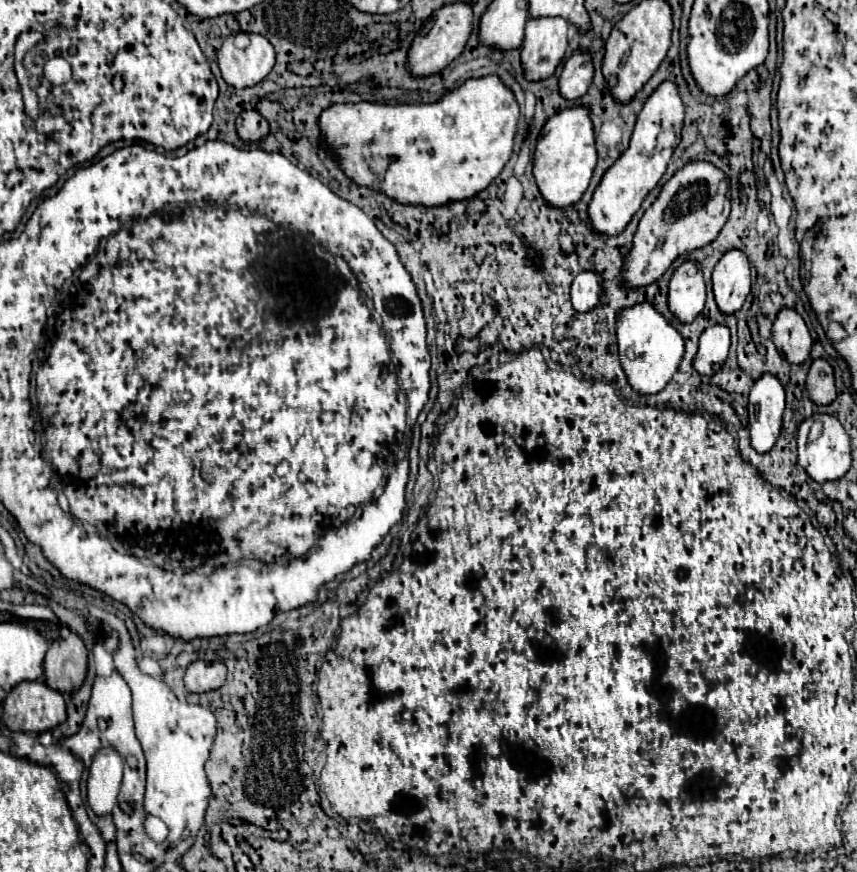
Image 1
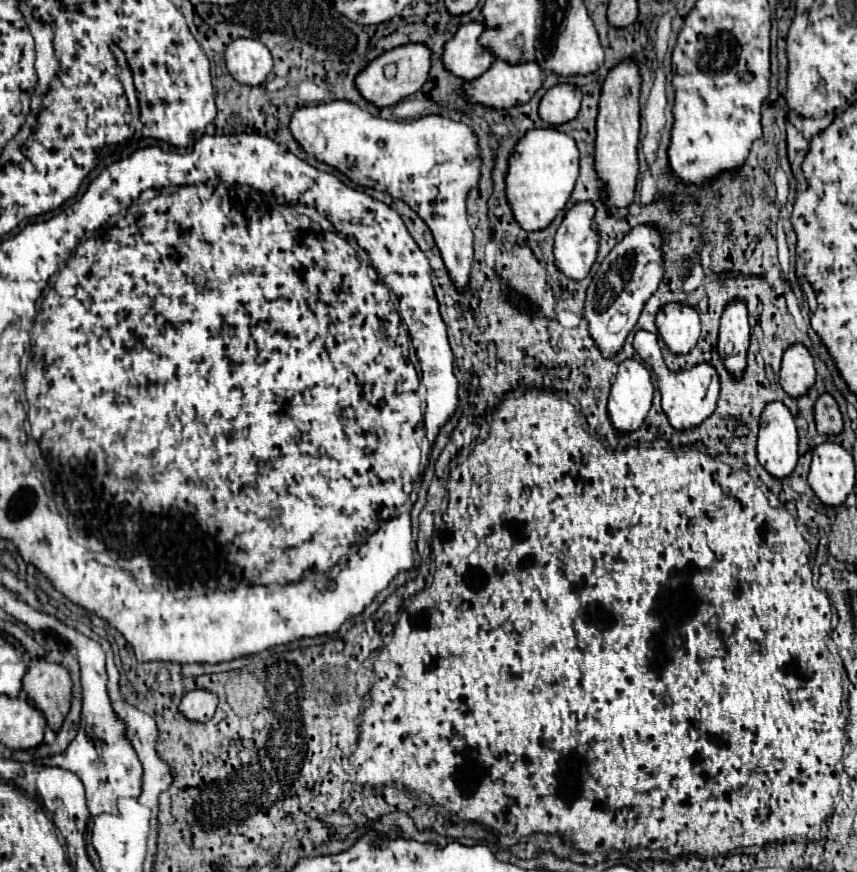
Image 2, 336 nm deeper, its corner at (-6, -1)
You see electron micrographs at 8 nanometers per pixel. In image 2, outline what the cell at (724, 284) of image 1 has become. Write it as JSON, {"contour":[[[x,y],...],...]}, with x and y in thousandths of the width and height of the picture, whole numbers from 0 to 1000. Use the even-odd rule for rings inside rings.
{"contour":[[[854,344],[847,349],[840,365],[840,390],[838,404],[852,429],[859,433],[866,429],[870,420],[870,401],[873,401],[875,374],[873,374],[873,356],[868,344]]]}

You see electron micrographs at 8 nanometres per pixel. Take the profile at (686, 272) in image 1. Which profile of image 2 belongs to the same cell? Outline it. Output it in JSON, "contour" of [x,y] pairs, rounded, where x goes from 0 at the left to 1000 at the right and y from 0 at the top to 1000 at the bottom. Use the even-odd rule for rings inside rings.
{"contour":[[[793,346],[777,349],[765,365],[765,374],[777,397],[786,406],[803,406],[817,388],[817,362],[812,353]]]}

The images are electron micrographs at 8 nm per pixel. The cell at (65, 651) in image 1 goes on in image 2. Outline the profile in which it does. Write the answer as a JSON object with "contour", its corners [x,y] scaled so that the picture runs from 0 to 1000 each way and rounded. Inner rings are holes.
{"contour":[[[44,755],[35,761],[26,782],[33,803],[51,817],[56,833],[65,839],[72,833],[84,805],[82,771],[72,761]]]}

